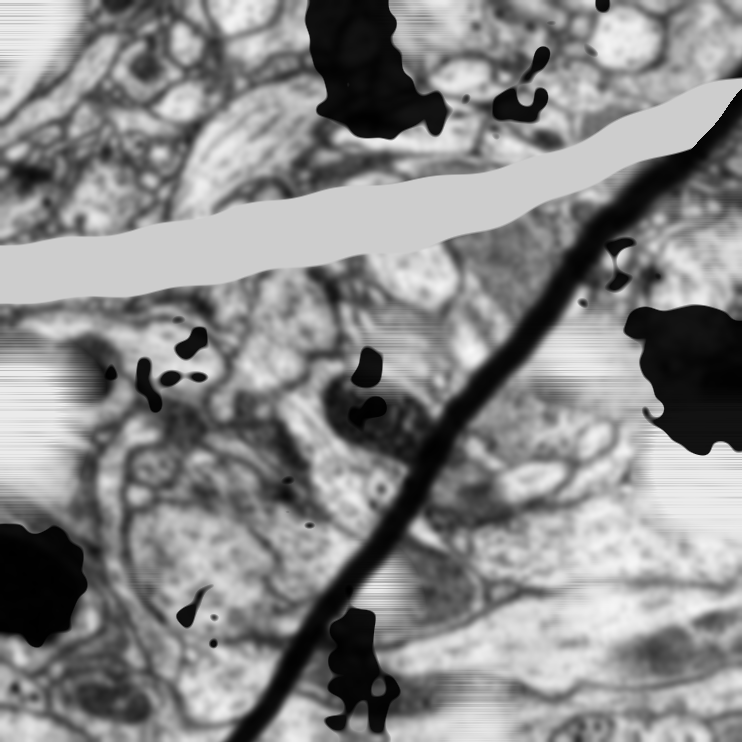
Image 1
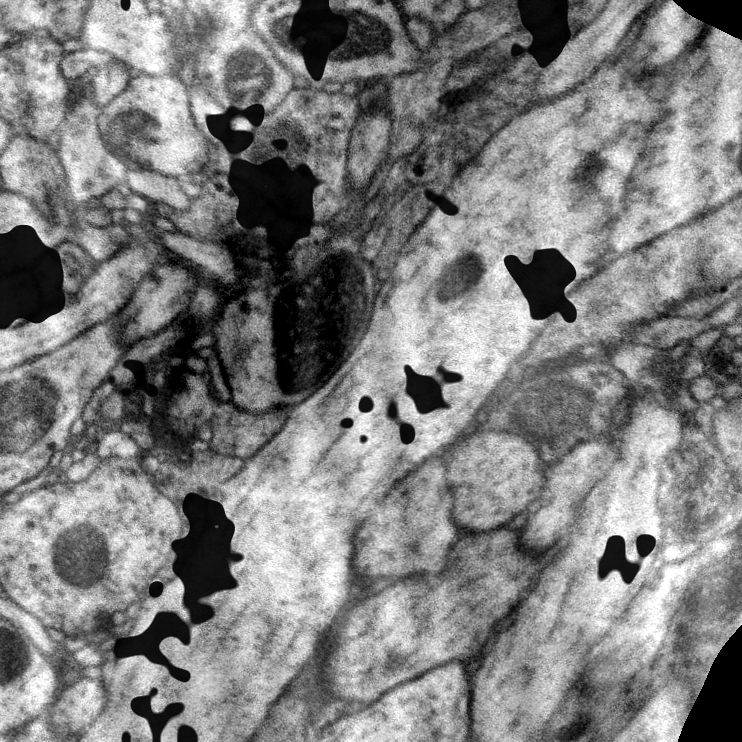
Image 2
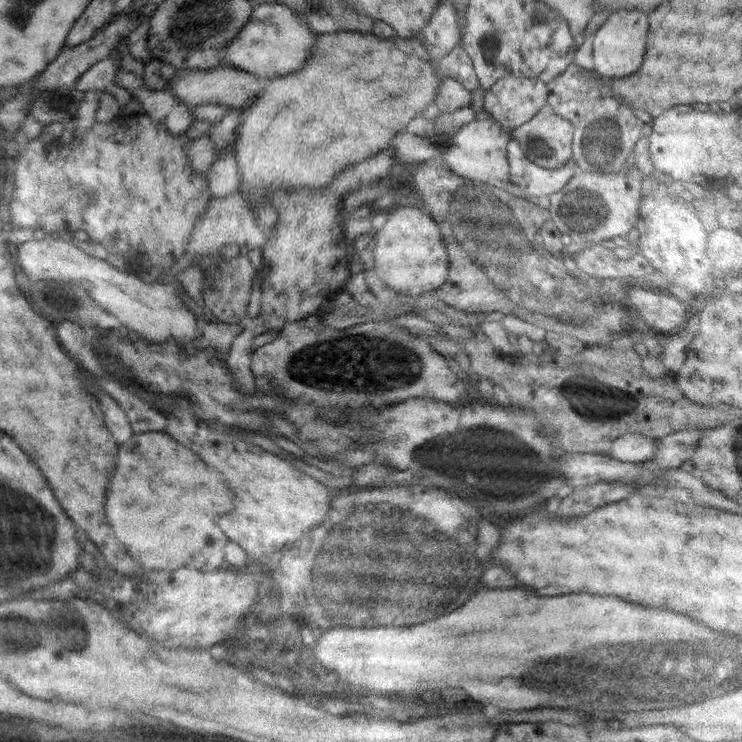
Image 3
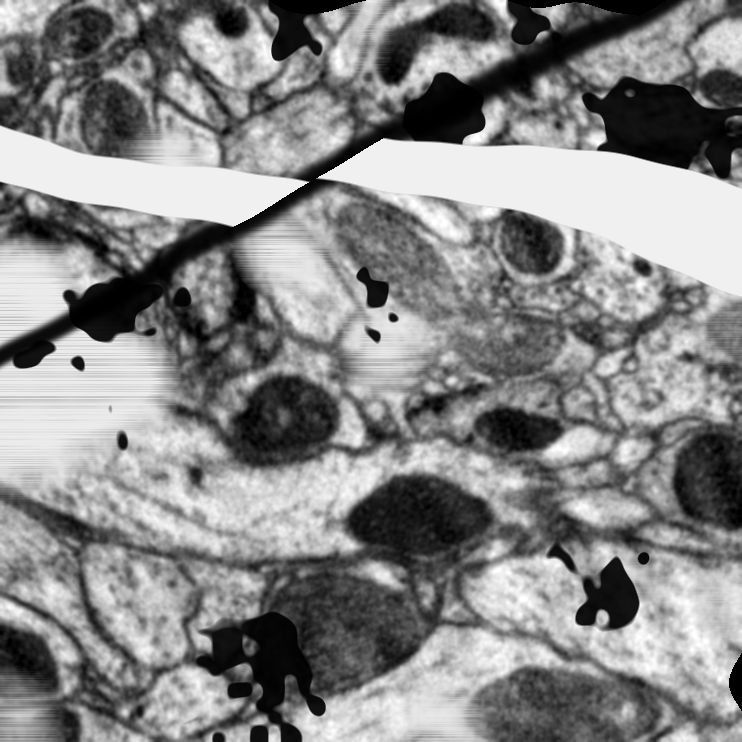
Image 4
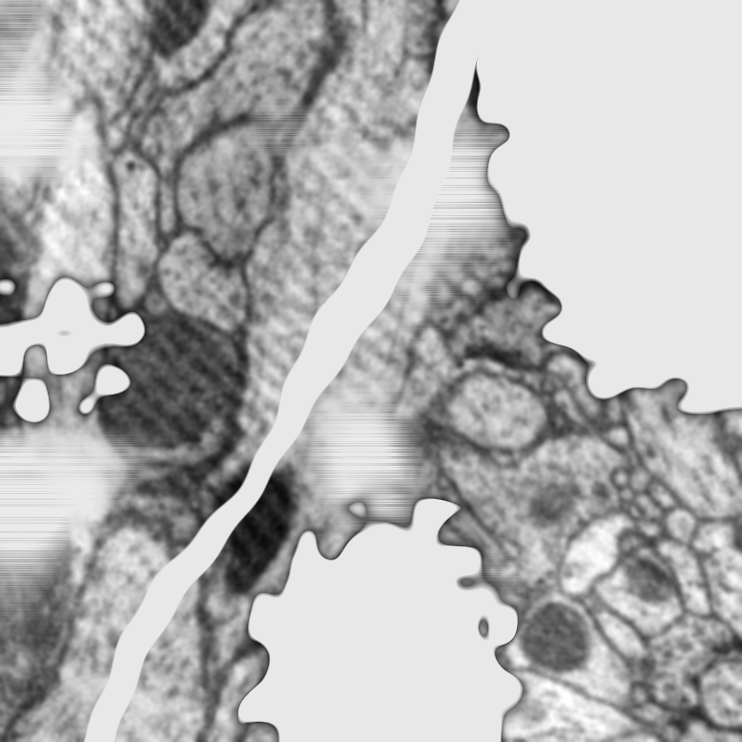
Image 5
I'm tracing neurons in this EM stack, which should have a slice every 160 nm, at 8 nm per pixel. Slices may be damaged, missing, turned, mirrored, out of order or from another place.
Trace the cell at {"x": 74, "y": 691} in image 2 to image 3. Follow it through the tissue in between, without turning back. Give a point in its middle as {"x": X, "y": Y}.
{"x": 153, "y": 314}

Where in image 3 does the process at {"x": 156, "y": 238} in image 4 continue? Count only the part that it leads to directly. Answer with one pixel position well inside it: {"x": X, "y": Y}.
{"x": 220, "y": 83}

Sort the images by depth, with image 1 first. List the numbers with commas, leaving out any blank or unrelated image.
1, 3, 4, 5, 2

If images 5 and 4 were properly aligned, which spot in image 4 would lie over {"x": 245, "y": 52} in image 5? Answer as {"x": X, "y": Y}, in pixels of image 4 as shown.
{"x": 42, "y": 597}

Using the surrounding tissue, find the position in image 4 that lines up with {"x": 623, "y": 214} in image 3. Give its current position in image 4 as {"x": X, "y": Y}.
{"x": 562, "y": 249}

